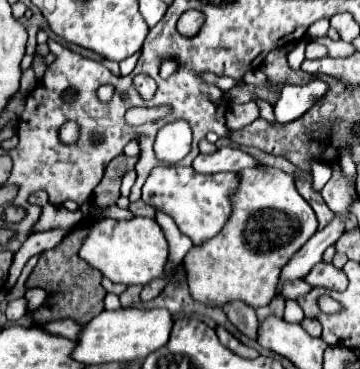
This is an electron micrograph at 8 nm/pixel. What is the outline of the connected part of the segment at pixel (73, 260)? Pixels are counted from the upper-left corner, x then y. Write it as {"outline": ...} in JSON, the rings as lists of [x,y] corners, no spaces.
{"outline":[[[85,218],[83,222],[79,222],[55,248],[51,250],[45,250],[41,252],[39,256],[39,262],[37,266],[33,268],[29,280],[27,280],[27,288],[33,288],[33,286],[41,286],[45,288],[47,292],[53,290],[57,292],[55,296],[51,296],[49,300],[53,302],[51,308],[39,308],[35,314],[33,314],[33,320],[39,322],[39,324],[45,324],[45,322],[53,322],[53,320],[61,320],[61,318],[73,318],[77,320],[79,324],[87,324],[91,318],[95,318],[101,310],[103,310],[103,296],[105,296],[105,288],[101,286],[101,272],[91,268],[89,264],[85,264],[81,258],[79,258],[79,248],[83,244],[83,240],[87,238],[89,234],[89,228],[91,224],[99,222],[103,218]]]}

